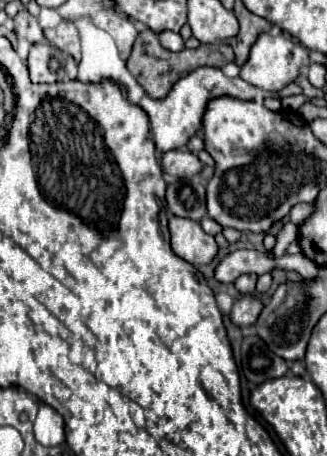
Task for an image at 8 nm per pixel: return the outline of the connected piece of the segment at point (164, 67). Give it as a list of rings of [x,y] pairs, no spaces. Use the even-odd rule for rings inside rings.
[[[149,29],[141,31],[137,41],[135,41],[135,47],[133,47],[133,53],[131,57],[127,59],[127,69],[129,73],[139,81],[139,85],[145,89],[145,93],[151,97],[151,99],[163,99],[171,87],[183,79],[187,73],[191,73],[193,69],[197,67],[203,67],[203,65],[211,65],[211,67],[223,67],[227,63],[233,63],[235,61],[235,53],[231,51],[229,45],[225,43],[213,43],[213,45],[199,45],[197,49],[183,49],[179,53],[173,53],[173,51],[167,51],[165,47],[161,47],[159,39],[155,33],[151,33]]]

